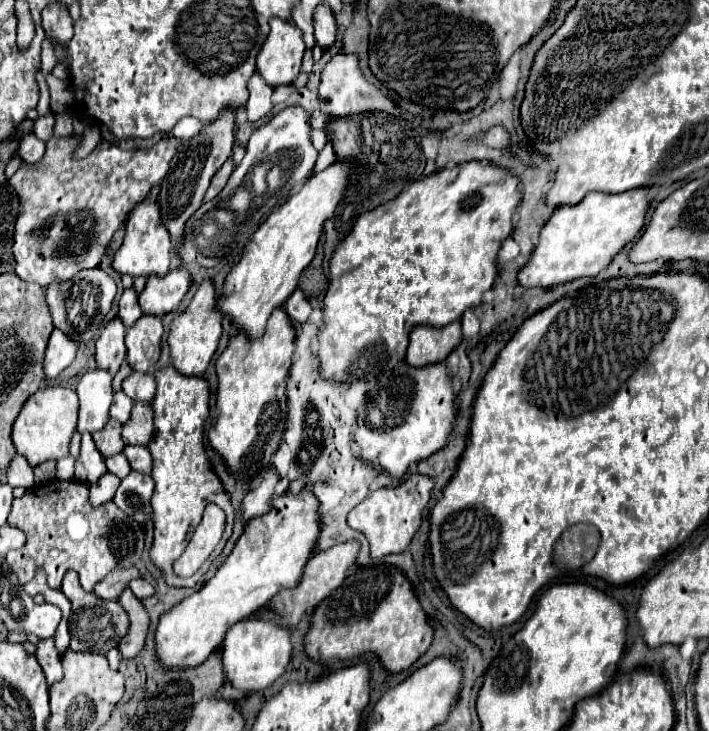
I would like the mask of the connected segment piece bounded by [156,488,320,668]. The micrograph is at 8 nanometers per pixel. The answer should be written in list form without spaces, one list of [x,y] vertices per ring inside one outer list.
[[[302,488],[300,492],[286,490],[282,494],[274,494],[270,502],[270,512],[246,522],[244,534],[240,536],[232,554],[216,570],[216,574],[202,586],[202,590],[184,598],[172,610],[160,616],[160,624],[156,630],[156,654],[162,660],[162,664],[166,664],[168,668],[188,668],[202,664],[210,652],[222,646],[226,632],[236,622],[256,614],[256,610],[266,606],[266,602],[274,598],[280,590],[298,586],[304,576],[306,560],[310,560],[310,556],[316,550],[318,536],[320,536],[320,502],[314,496],[314,488]]]

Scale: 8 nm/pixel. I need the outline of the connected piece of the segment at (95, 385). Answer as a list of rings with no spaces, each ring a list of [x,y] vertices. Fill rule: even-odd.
[[[90,368],[82,374],[82,378],[78,380],[78,388],[76,388],[80,406],[78,406],[78,432],[100,432],[106,422],[110,420],[108,416],[108,408],[112,404],[112,376],[106,370],[98,370],[98,368]]]

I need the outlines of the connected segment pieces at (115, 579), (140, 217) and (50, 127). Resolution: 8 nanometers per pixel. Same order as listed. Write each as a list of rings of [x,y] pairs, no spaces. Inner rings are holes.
[[[124,568],[124,570],[112,570],[102,582],[96,584],[94,594],[102,600],[118,600],[120,592],[128,588],[130,580],[134,578],[142,578],[142,574],[138,572],[138,568]]]
[[[142,202],[130,212],[130,220],[126,220],[126,238],[120,250],[114,254],[112,268],[120,276],[164,276],[172,266],[172,252],[170,252],[170,236],[160,220],[160,208],[156,202]]]
[[[54,114],[40,116],[40,118],[34,122],[34,134],[36,134],[40,140],[46,142],[46,140],[54,134]]]

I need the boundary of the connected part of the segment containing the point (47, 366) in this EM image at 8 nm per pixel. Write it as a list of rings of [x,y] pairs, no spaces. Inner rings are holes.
[[[54,330],[48,346],[46,346],[46,356],[44,356],[44,380],[50,384],[52,380],[58,378],[58,374],[70,366],[78,350],[78,344],[70,338],[66,338],[60,330]]]

